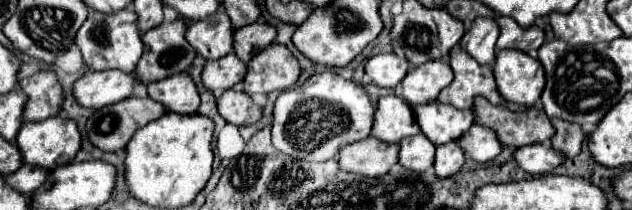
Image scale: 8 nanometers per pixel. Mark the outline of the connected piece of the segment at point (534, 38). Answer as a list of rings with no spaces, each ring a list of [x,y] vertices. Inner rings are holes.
[[[499,17],[497,23],[501,27],[501,35],[497,41],[499,49],[519,49],[523,53],[531,53],[537,51],[545,41],[545,33],[537,25],[523,29],[509,17]]]

